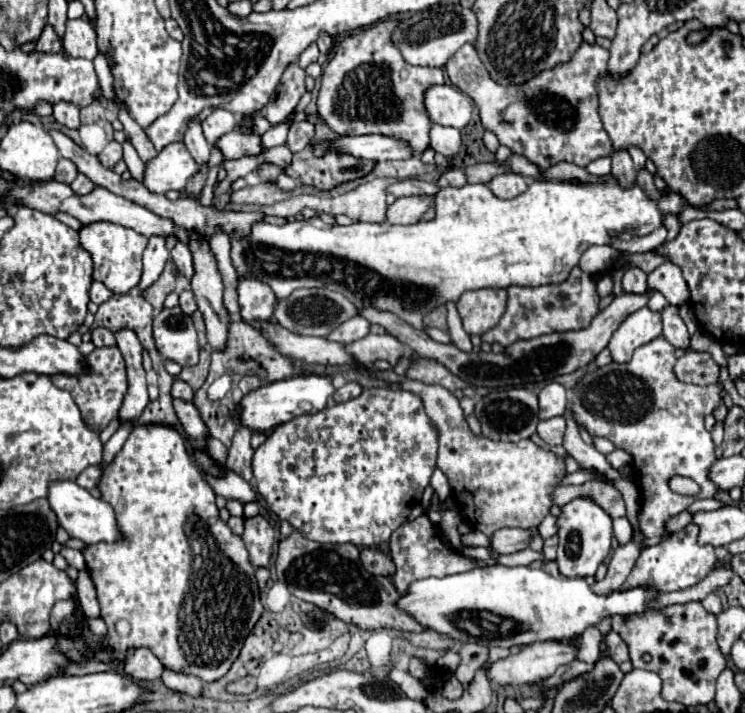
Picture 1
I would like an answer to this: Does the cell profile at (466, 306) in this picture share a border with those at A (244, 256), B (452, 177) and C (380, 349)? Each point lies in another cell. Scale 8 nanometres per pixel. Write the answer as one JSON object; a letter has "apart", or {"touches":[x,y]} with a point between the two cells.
{"A":{"touches":[479,289]},"B":"apart","C":"apart"}

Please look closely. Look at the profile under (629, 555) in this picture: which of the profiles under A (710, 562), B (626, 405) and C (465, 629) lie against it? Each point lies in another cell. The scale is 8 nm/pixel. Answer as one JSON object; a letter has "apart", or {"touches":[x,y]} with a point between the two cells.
{"A":{"touches":[632,568]},"B":{"touches":[641,537]},"C":{"touches":[602,594]}}

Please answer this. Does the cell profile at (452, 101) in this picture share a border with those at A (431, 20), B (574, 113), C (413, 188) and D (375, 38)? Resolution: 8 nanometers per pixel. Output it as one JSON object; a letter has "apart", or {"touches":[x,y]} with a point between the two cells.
{"A":"apart","B":{"touches":[460,90]},"C":"apart","D":{"touches":[423,100]}}

